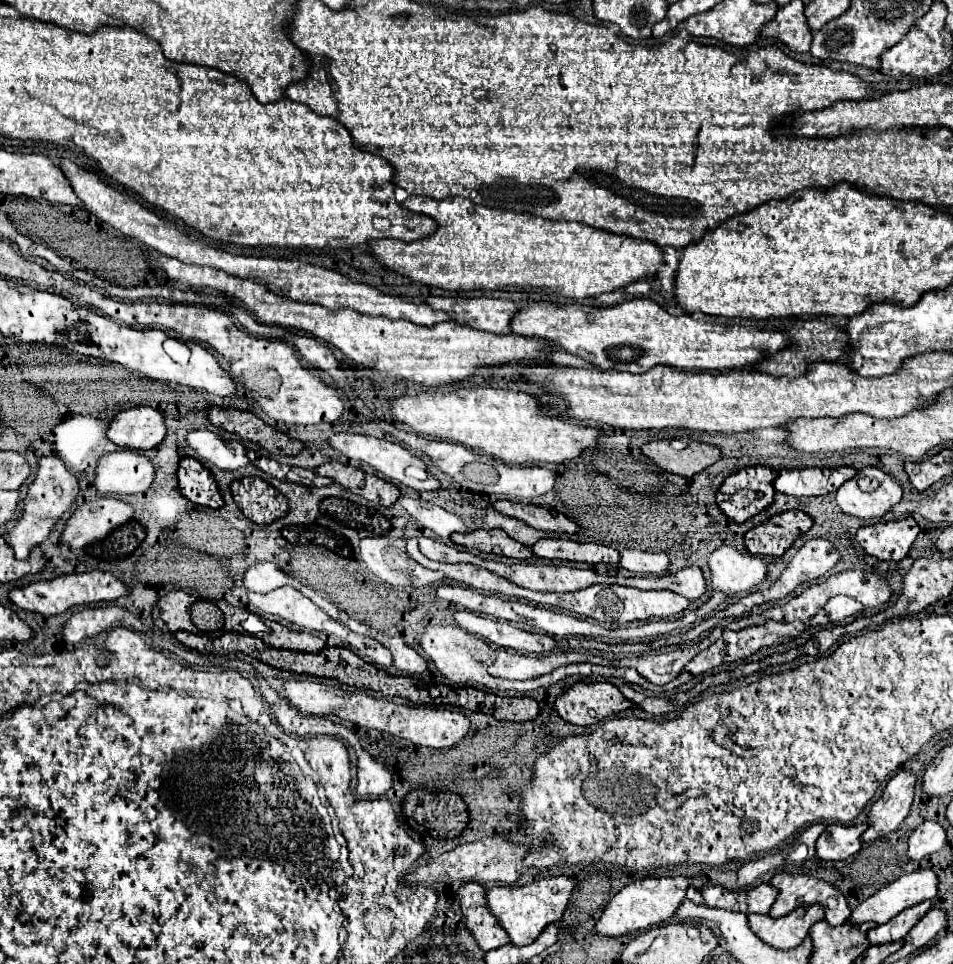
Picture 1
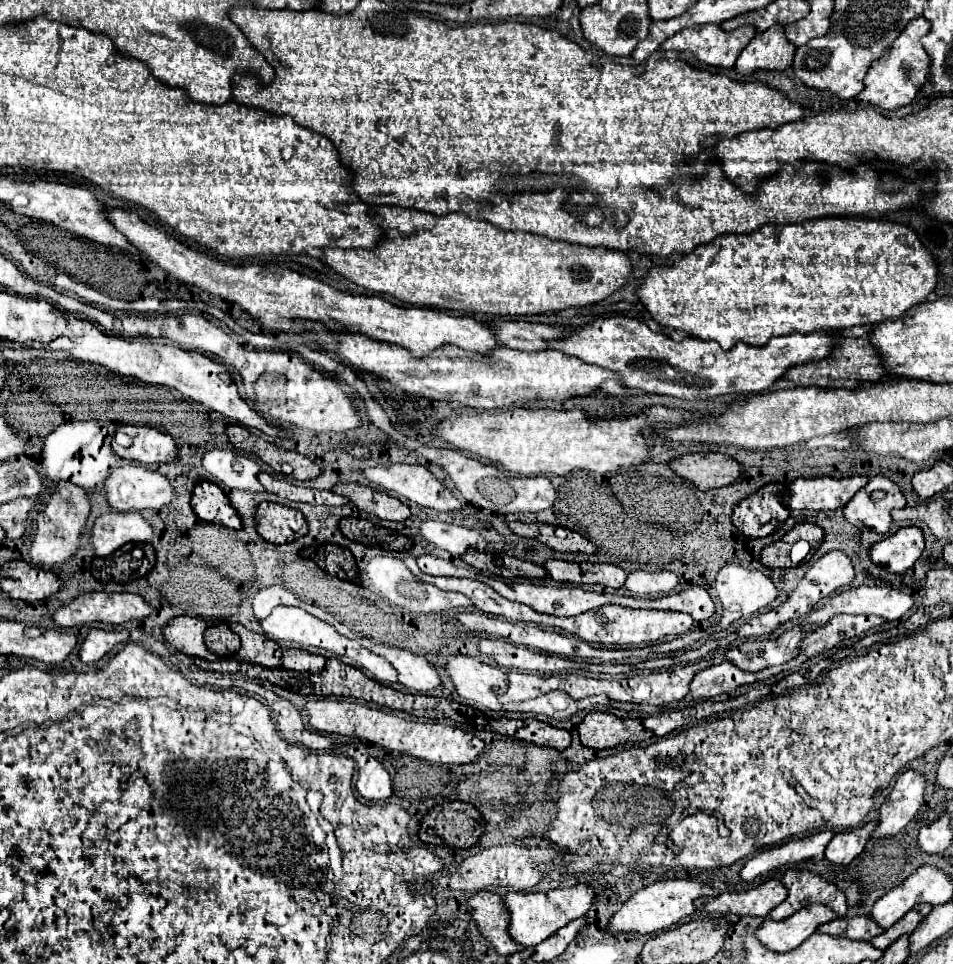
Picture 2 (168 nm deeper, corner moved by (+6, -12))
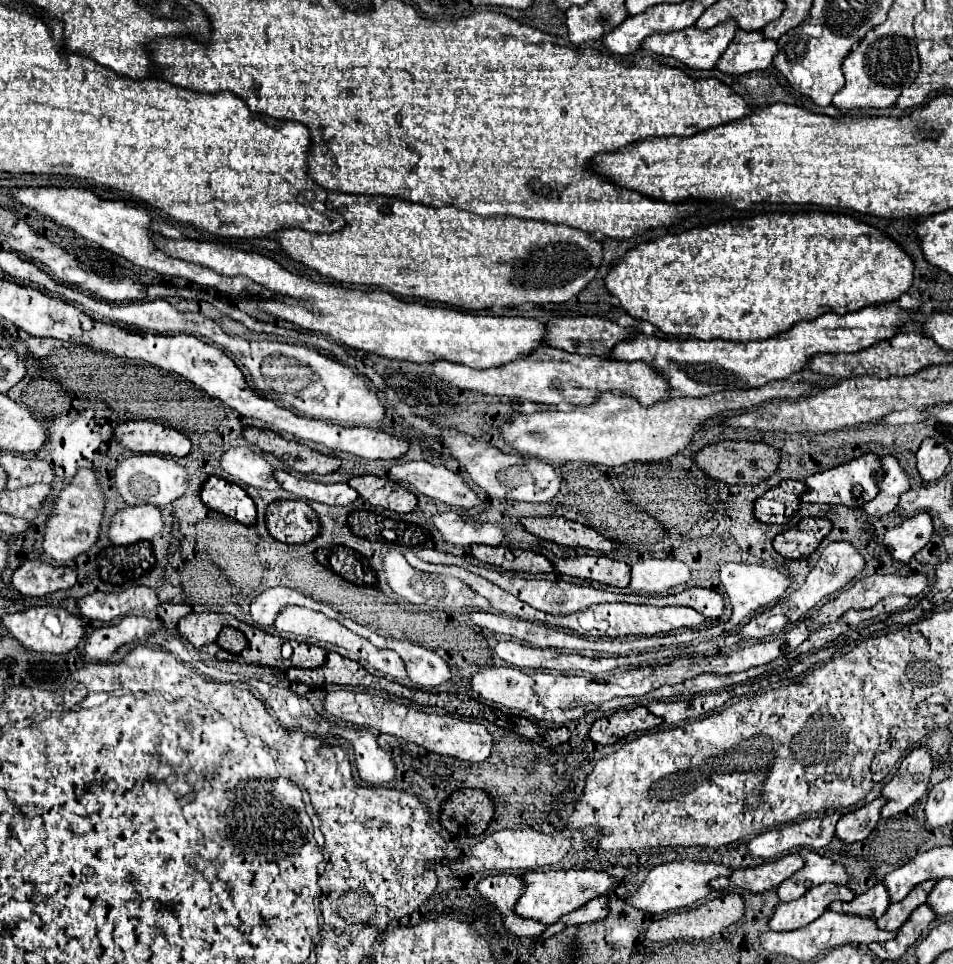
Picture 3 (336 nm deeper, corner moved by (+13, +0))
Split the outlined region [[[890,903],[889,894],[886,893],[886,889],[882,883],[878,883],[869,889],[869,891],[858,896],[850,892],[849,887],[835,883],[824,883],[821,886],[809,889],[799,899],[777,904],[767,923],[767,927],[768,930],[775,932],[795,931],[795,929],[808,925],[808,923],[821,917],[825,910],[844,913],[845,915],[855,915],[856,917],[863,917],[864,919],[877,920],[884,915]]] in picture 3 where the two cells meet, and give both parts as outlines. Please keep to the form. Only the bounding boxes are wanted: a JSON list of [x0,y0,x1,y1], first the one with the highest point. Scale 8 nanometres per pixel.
[[767,883,856,931],[828,883,891,920]]

